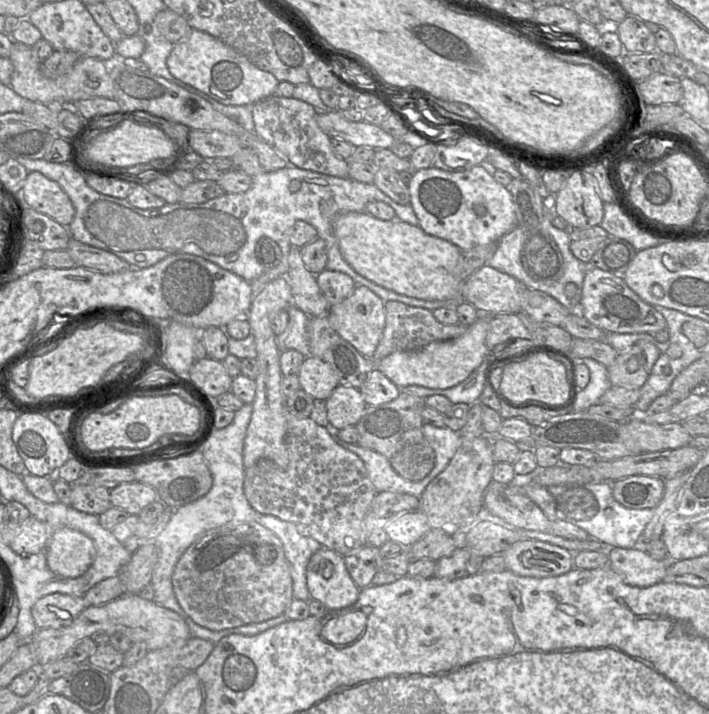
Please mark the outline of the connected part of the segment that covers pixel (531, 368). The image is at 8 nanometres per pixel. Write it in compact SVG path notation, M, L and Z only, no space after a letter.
M543 353L534 354L524 362L506 366L499 388L507 399L516 403L539 401L547 404L562 404L569 394L564 363Z

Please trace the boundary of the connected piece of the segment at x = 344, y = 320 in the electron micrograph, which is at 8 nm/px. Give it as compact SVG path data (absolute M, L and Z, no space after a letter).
M357 285L351 295L329 308L327 316L332 328L344 340L363 356L373 357L385 327L385 302L382 298L368 287Z

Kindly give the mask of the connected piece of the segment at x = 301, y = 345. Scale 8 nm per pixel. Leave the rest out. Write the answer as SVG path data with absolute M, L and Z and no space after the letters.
M295 305L287 309L289 321L286 330L276 336L279 349L297 350L305 357L310 355L307 326L310 317Z

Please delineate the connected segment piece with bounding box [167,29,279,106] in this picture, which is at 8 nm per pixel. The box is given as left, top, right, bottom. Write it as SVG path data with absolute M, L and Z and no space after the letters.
M193 29L186 39L181 39L167 58L167 67L170 73L184 83L204 92L217 102L224 105L254 105L258 101L274 94L279 81L276 77L253 64L242 53L225 44L214 36Z

